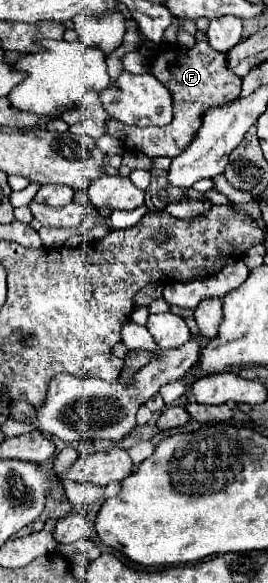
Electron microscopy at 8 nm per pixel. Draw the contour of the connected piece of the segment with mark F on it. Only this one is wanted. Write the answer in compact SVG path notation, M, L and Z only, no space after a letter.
M197 30L195 34L195 46L189 50L181 48L161 48L155 52L153 58L153 70L151 70L161 84L167 86L167 90L173 96L173 122L163 126L163 128L141 128L141 126L127 126L117 120L107 120L107 134L117 138L125 150L131 152L143 152L149 158L157 156L167 156L175 158L191 138L195 136L199 124L201 124L201 114L211 108L225 104L225 100L233 100L241 94L241 78L227 68L227 52L217 52L209 46L207 32Z

